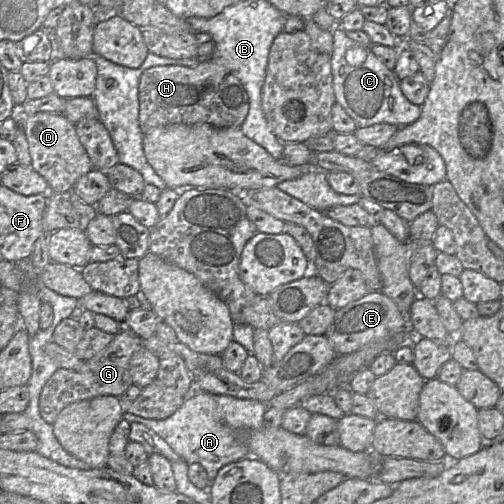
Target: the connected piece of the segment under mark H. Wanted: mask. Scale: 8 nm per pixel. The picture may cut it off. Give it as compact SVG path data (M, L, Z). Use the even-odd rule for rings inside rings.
M212 60L202 61L195 67L155 66L145 70L139 81L139 125L145 135L151 129L170 124L193 125L208 123L216 128L237 128L249 111L249 98L240 80L233 72Z

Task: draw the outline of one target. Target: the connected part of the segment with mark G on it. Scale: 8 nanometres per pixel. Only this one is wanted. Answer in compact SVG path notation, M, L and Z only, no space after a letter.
M124 326L107 347L85 361L80 371L59 368L46 382L40 394L39 409L42 418L52 425L59 413L71 403L98 396L120 397L133 384L129 362L141 346L142 339Z

